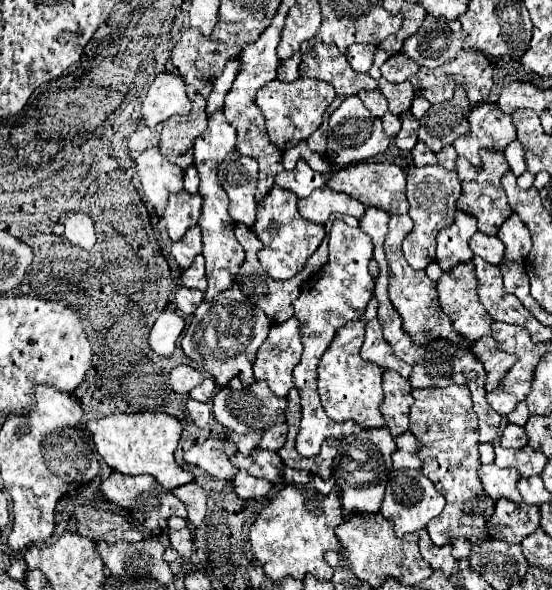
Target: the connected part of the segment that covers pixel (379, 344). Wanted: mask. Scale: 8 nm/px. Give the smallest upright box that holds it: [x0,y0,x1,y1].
[361,318,411,378]

